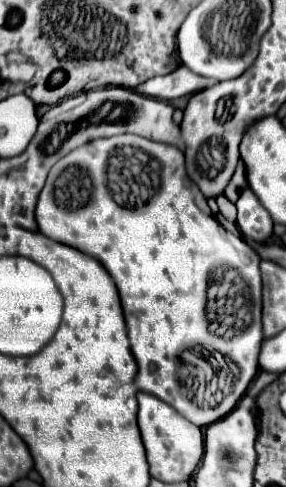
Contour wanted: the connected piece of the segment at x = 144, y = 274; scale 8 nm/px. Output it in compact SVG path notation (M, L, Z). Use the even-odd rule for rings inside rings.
M117 135L103 137L97 141L89 141L65 157L57 161L45 181L43 191L39 193L39 209L35 209L35 219L39 231L49 239L71 245L91 257L95 257L113 277L123 315L127 323L129 343L133 357L137 361L137 377L135 385L139 391L151 393L177 409L191 423L205 427L213 421L225 417L229 409L243 397L247 385L257 373L257 357L261 349L261 275L259 275L259 253L249 247L241 237L229 233L211 213L207 199L199 191L199 187L189 181L185 173L185 157L183 151L175 145L165 145L159 141L149 141L137 135ZM113 195L123 195L127 199L117 201ZM217 265L228 265L237 269L245 283L253 293L253 325L241 337L233 337L233 341L225 341L217 335L209 333L206 305L209 273ZM205 351L219 351L225 357L211 359ZM209 371L231 371L231 377L205 377Z

